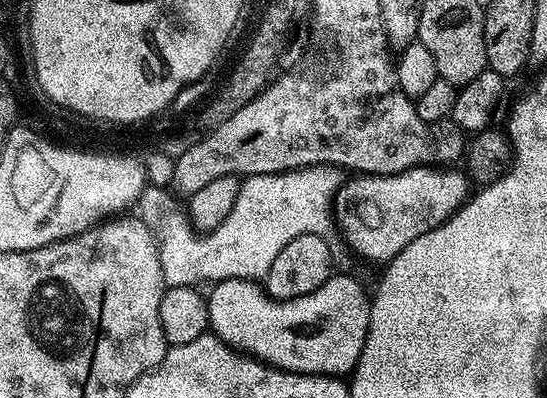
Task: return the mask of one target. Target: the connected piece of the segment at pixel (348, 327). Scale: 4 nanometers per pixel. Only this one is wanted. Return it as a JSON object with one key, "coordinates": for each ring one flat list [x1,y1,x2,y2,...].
{"coordinates":[[334,273,323,284,319,284,319,288,315,288,315,292,307,292,307,296,299,296,291,300,279,301,277,298,270,298,265,292,264,285,258,284,252,278,228,278,222,282,216,283,212,287,213,291,208,291,207,301,209,304,209,330,216,334,226,345,233,347,234,350,256,360,265,363,266,366,274,370,289,370,293,374,331,374,334,376,352,375,353,369,357,366,359,356,363,352,363,344,367,340,367,328,371,320,371,301,370,295,365,294,365,290,352,278,349,274]]}

